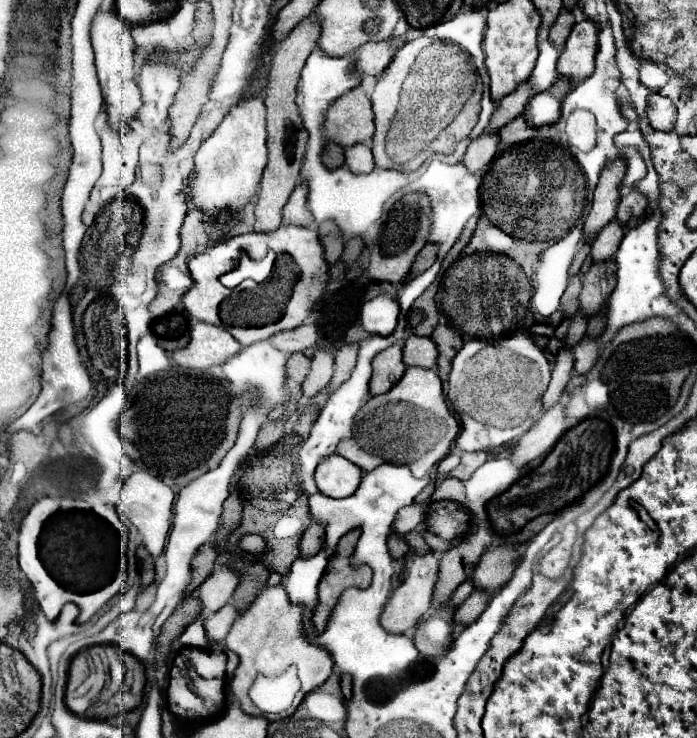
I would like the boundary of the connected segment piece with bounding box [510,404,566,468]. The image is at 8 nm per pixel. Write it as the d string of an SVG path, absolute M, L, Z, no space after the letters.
M556 404L554 408L542 412L540 420L532 426L532 430L528 430L528 434L524 434L512 448L510 460L518 468L522 468L532 460L548 454L560 438L560 426L564 426L564 418L566 416L562 404Z

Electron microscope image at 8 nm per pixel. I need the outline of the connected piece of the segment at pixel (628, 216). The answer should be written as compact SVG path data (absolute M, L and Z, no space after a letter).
M630 190L620 198L620 206L616 208L616 220L622 222L622 226L626 226L630 220L640 218L644 214L644 208L646 208L646 198L640 192Z

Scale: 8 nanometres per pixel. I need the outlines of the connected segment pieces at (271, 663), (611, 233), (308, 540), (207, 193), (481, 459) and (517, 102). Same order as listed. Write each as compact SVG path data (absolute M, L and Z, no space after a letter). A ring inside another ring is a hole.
M278 584L278 586L264 588L260 592L260 596L252 602L252 606L244 614L240 614L236 618L236 622L232 624L224 644L226 644L228 650L238 654L240 664L238 664L238 668L236 668L232 680L230 680L230 690L238 698L242 710L246 714L264 716L264 718L268 718L268 722L288 718L288 716L294 714L294 710L298 708L298 704L304 700L306 694L310 694L312 690L316 690L318 686L322 686L330 678L330 674L332 674L332 658L330 658L330 654L326 650L320 650L318 646L312 646L312 644L306 642L306 638L302 636L300 618L302 618L302 608L300 606L292 606L288 602L288 596L286 596L284 588ZM292 664L298 668L298 678L302 682L302 688L300 688L292 708L288 708L288 710L280 712L280 714L264 714L264 712L260 712L254 706L254 702L248 698L248 690L254 684L256 676L258 674L274 676L274 674L284 672L284 668L288 668Z
M612 220L610 224L606 224L606 226L600 230L600 234L596 236L596 240L592 242L592 252L590 252L592 264L610 260L612 254L616 254L622 236L624 236L624 228L622 228L616 220Z
M312 522L308 530L302 536L300 542L300 556L312 556L324 546L324 526L318 522Z
M260 96L248 98L230 108L222 124L206 138L194 154L194 178L186 192L192 196L194 208L206 216L218 212L242 212L250 198L258 192L260 176L266 166L266 108Z
M464 452L462 454L462 462L458 468L454 468L452 472L448 472L448 478L458 478L458 480L468 480L476 468L480 468L484 462L488 460L488 454L486 452Z
M528 82L520 84L520 86L516 88L516 92L504 96L504 98L498 102L498 108L496 108L496 112L494 112L494 116L492 116L492 120L490 120L490 124L488 124L486 130L488 130L490 134L496 134L502 126L506 126L510 120L514 120L518 114L524 112L524 108L526 108L526 104L528 104L528 100L530 100L532 96L534 96L534 90L530 90Z

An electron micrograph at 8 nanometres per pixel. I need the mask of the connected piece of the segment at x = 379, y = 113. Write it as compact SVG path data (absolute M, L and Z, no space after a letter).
M424 38L406 42L392 58L390 66L382 72L382 76L376 82L376 88L370 96L372 100L372 112L374 112L374 124L376 132L372 138L372 154L378 168L392 168L394 162L384 152L384 138L388 132L388 126L396 114L396 104L400 98L402 82L408 76L408 70L412 68L412 62L420 54L420 46L424 46Z

